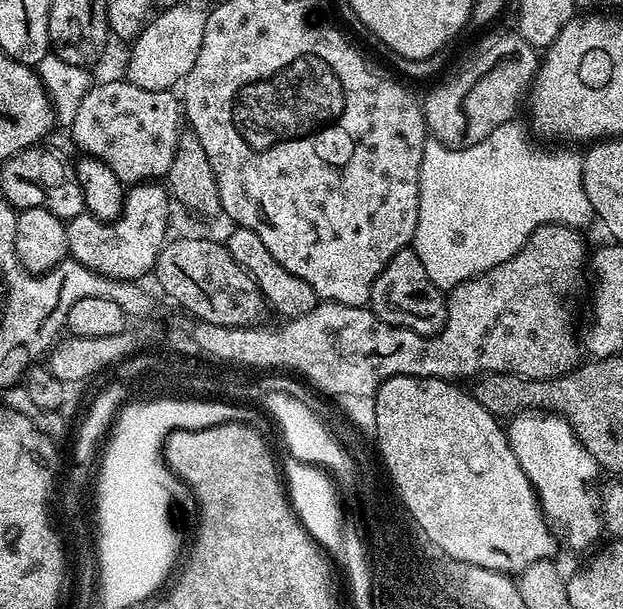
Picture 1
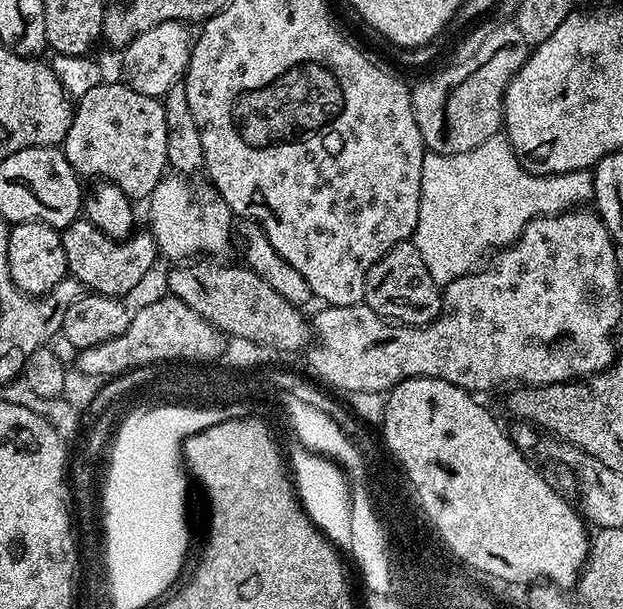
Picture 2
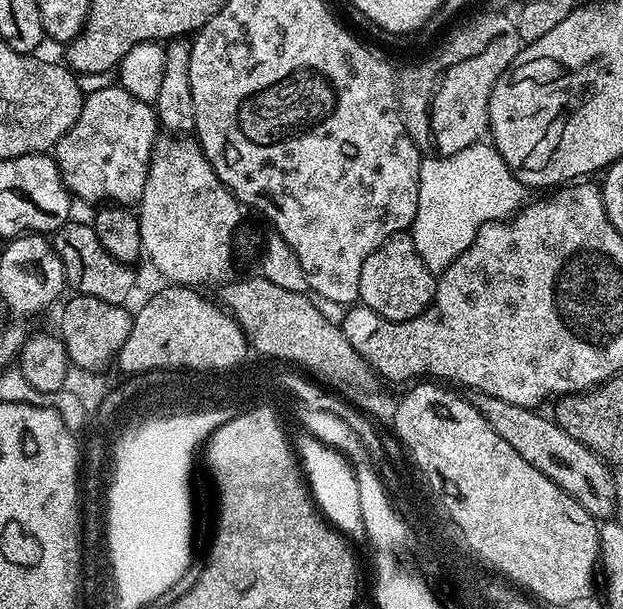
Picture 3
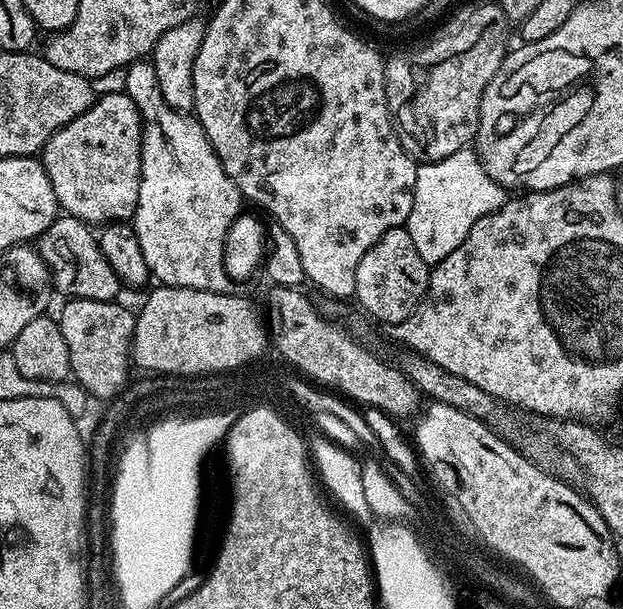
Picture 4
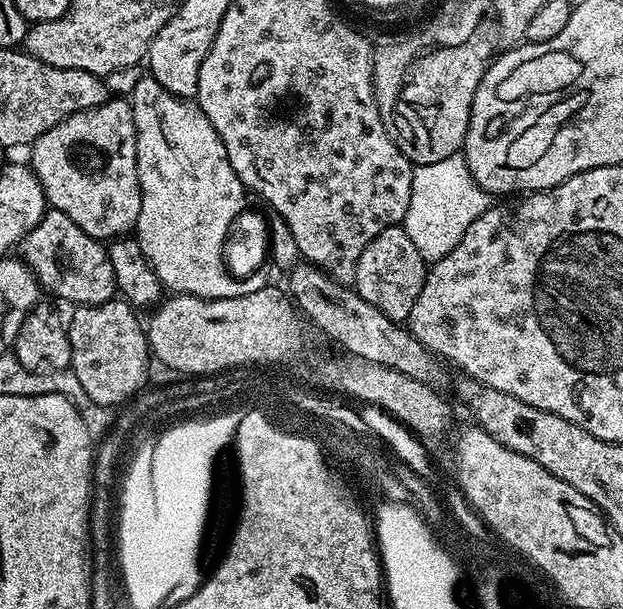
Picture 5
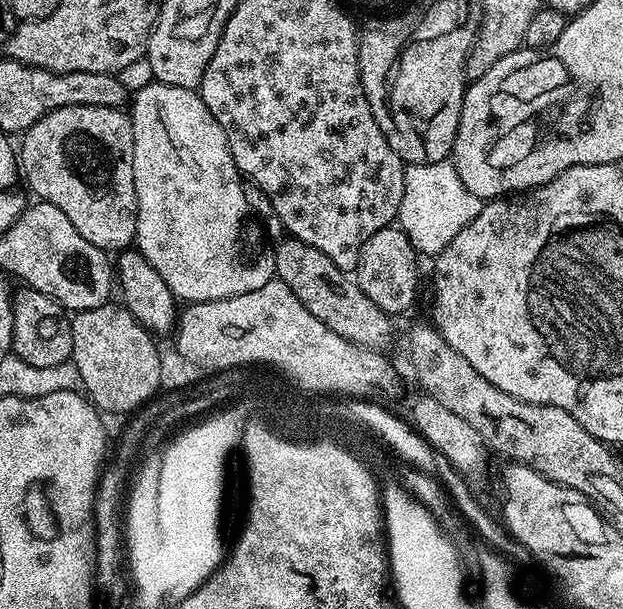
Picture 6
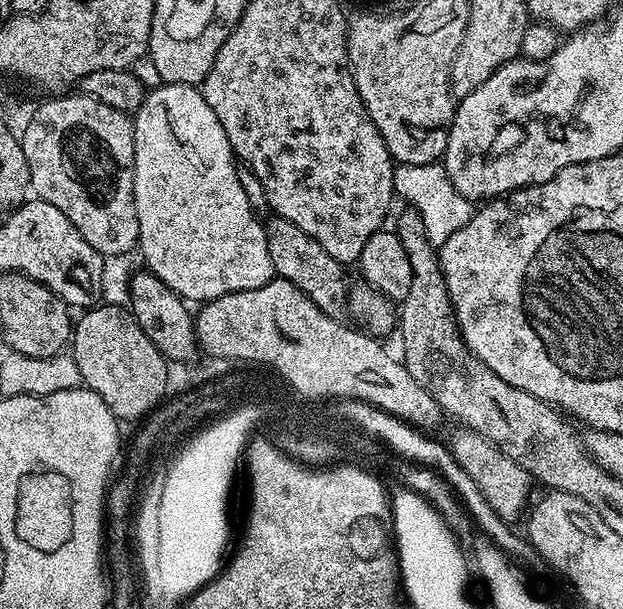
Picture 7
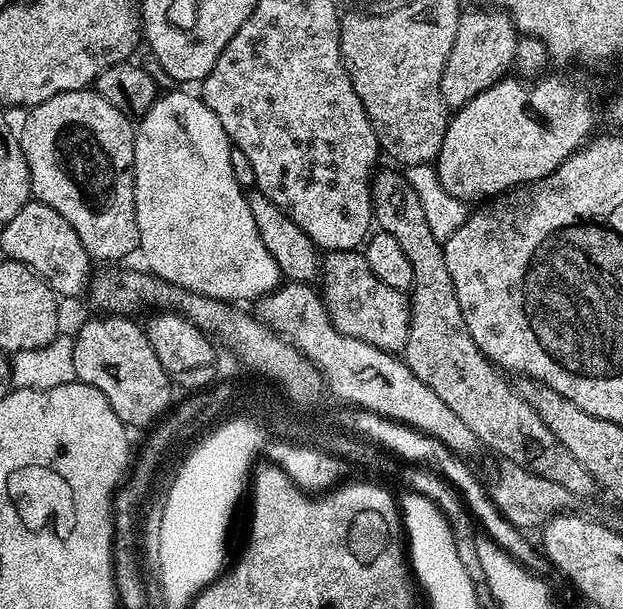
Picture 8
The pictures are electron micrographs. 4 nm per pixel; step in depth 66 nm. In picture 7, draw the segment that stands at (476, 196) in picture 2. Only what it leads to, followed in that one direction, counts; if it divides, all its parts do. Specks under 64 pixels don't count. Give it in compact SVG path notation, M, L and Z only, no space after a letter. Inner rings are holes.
M443 163L435 164L396 164L394 167L395 195L405 200L411 211L422 218L422 226L426 228L426 238L434 245L441 245L450 238L450 234L462 230L466 222L470 222L474 211L473 201L458 194L454 190L454 182L446 174Z

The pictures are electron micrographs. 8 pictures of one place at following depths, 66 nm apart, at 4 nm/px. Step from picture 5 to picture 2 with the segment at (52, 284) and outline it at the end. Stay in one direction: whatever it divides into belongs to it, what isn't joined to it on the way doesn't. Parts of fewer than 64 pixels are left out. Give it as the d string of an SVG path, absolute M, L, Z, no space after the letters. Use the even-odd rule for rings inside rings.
M77 218L62 232L62 246L66 250L69 273L93 293L117 298L127 297L127 292L134 291L147 278L148 271L155 266L156 260L158 261L156 239L151 231L143 231L129 235L127 240L111 240L90 221Z

